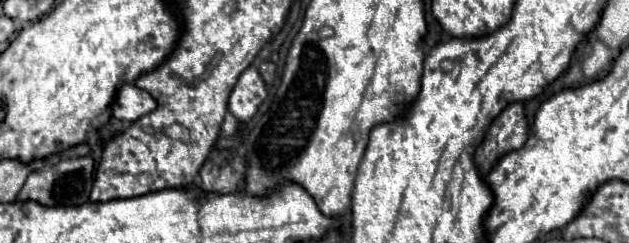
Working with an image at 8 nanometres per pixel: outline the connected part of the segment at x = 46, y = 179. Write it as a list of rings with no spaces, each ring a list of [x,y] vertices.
[[[78,157],[78,159],[58,159],[56,163],[32,171],[20,189],[16,201],[36,201],[46,207],[58,207],[58,205],[84,205],[88,203],[90,189],[94,181],[94,159],[92,157]]]

